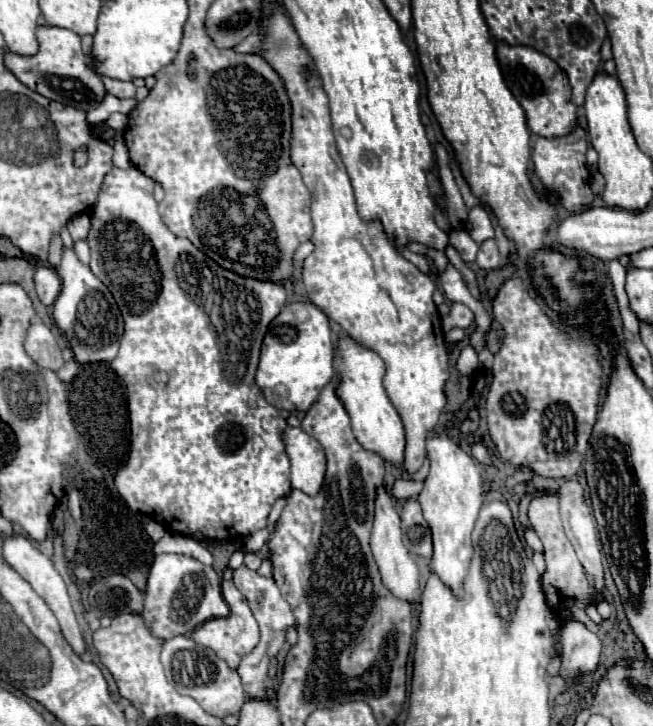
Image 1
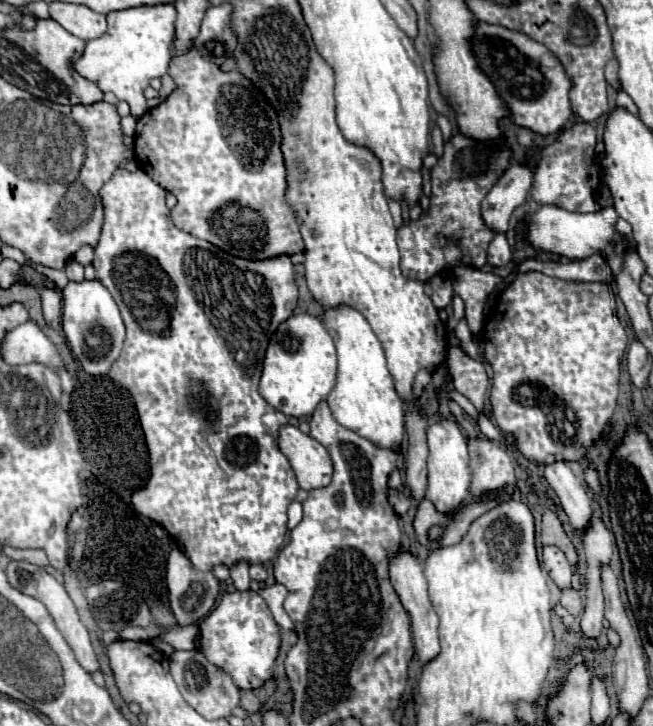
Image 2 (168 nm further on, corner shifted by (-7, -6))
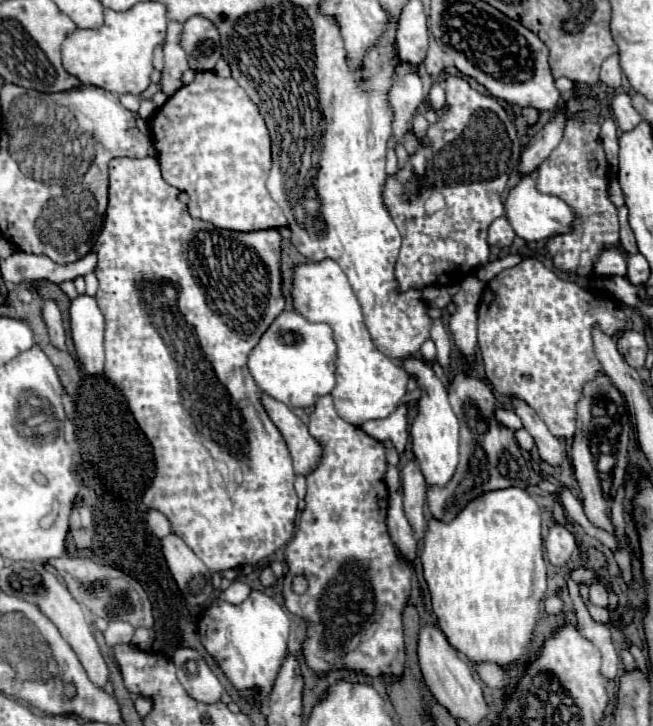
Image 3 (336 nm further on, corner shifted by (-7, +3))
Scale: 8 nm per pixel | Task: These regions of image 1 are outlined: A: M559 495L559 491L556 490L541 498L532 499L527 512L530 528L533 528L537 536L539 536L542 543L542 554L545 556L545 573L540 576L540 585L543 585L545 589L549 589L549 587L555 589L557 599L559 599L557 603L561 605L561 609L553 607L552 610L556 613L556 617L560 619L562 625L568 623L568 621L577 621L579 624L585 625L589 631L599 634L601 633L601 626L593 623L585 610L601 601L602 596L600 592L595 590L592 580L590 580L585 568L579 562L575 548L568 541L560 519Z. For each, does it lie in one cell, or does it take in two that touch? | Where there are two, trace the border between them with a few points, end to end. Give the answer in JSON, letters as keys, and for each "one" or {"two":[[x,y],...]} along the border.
{"A":"one"}

